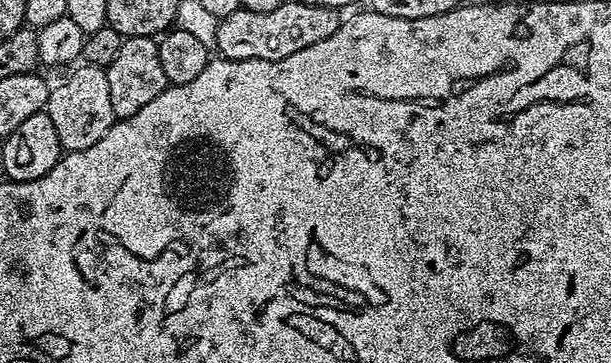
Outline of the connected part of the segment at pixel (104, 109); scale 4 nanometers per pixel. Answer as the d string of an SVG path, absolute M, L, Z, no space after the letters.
M84 63L78 64L77 67L66 81L50 88L49 101L44 107L44 112L48 113L55 126L55 135L59 135L59 143L65 153L83 151L94 143L99 143L99 139L107 135L115 120L111 111L111 94L107 88L105 70Z

